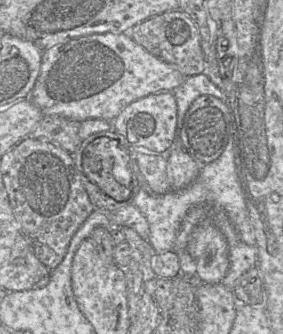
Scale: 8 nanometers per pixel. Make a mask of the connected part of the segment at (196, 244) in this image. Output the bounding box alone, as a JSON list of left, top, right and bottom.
[187,221,229,283]

